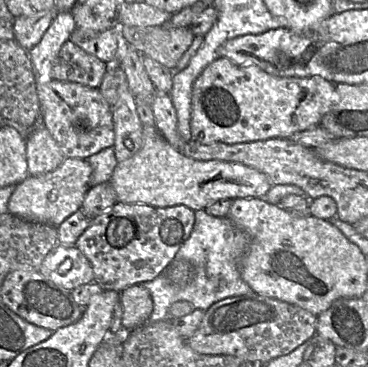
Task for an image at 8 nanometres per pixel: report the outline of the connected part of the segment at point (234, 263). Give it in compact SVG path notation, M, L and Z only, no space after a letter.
M205 209L196 210L193 230L175 257L189 261L194 266L195 275L185 286L171 283L164 273L143 283L153 301L153 310L148 322L171 319L169 309L177 301L188 301L195 309L207 311L214 303L225 298L253 293L241 275L241 263L249 247L250 238L247 233L228 217L218 218L209 215Z

